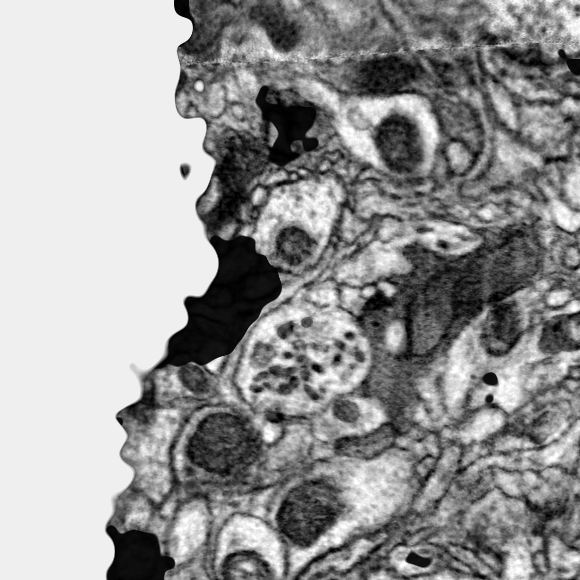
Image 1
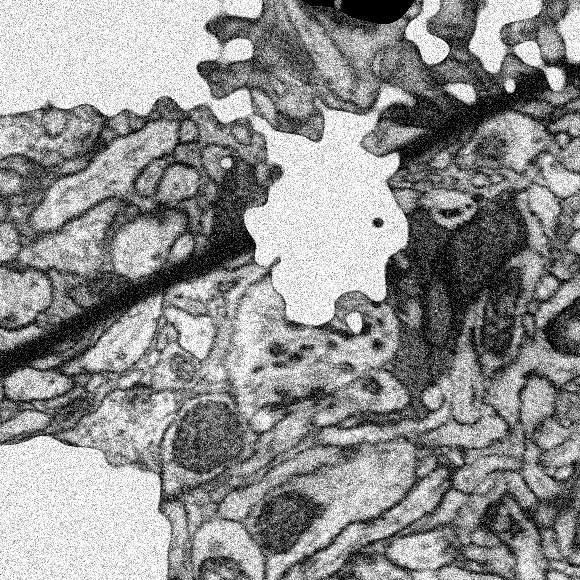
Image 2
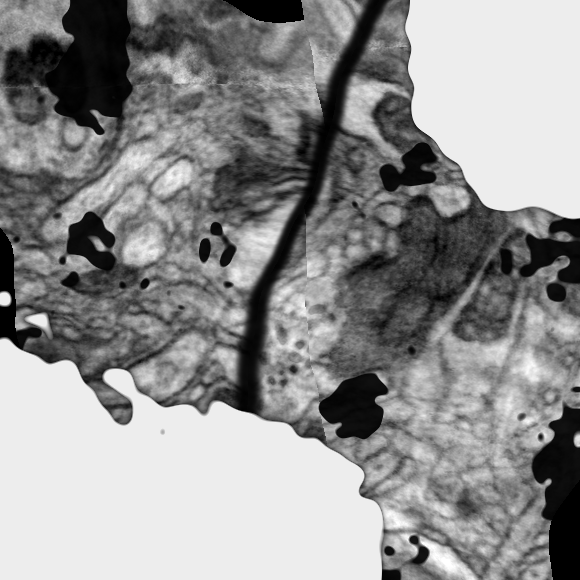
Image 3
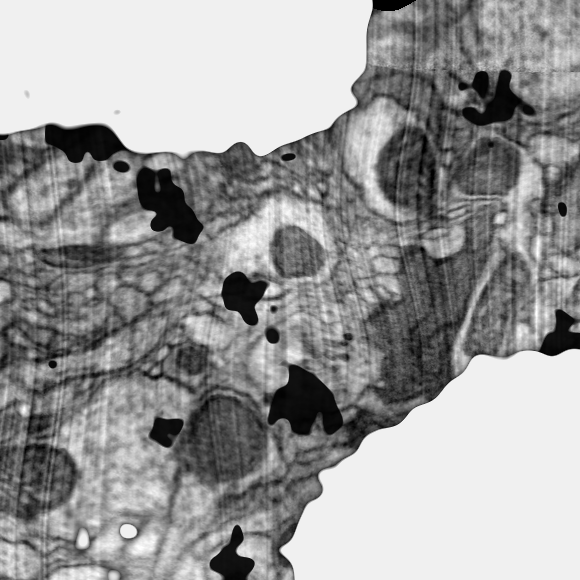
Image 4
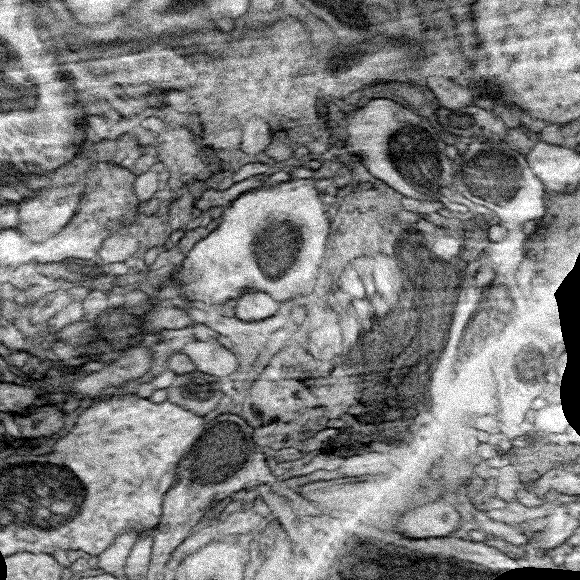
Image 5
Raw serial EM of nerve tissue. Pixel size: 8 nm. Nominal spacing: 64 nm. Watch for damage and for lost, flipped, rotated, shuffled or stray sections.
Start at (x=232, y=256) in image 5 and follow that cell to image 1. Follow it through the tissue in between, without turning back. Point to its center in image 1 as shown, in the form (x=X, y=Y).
(x=315, y=208)

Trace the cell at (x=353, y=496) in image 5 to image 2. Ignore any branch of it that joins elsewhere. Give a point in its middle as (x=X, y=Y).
(x=425, y=466)

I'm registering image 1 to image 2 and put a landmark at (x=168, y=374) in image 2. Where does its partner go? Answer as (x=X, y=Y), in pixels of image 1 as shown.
(x=174, y=380)

